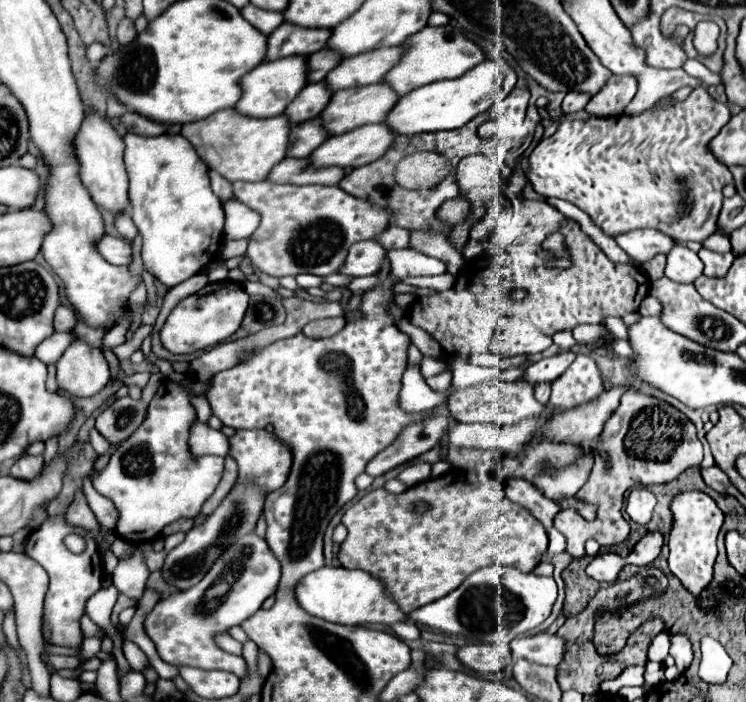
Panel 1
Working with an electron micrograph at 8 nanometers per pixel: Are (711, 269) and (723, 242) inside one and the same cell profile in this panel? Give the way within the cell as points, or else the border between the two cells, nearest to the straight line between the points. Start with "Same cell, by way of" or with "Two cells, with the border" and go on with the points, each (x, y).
Two cells, with the border (703, 247), (705, 247), (705, 249), (715, 251), (715, 253), (724, 254), (731, 252)

